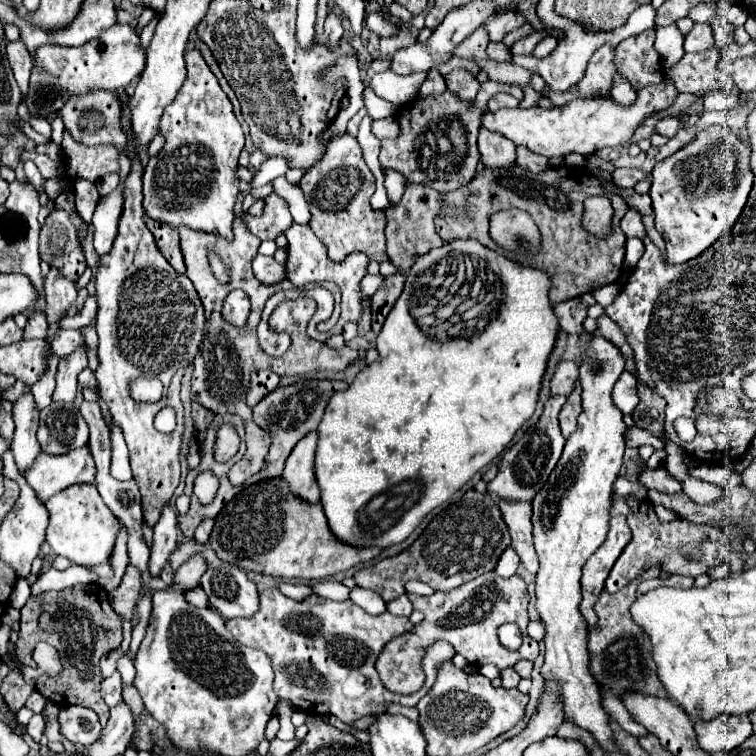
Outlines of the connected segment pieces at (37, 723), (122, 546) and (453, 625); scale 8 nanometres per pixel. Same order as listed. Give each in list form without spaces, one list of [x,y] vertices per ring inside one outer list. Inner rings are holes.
[[[34,714],[32,720],[30,720],[28,726],[26,726],[26,732],[34,738],[34,742],[40,742],[40,738],[42,738],[42,730],[44,730],[44,720],[42,720],[40,714]]]
[[[122,528],[122,532],[120,532],[118,540],[116,540],[116,548],[114,548],[112,558],[110,558],[110,564],[112,564],[112,568],[114,568],[114,578],[112,578],[110,582],[106,582],[106,580],[100,582],[100,586],[102,586],[102,588],[108,588],[108,590],[116,588],[116,586],[120,584],[120,578],[122,578],[122,574],[124,574],[124,568],[128,566],[128,554],[126,554],[126,530],[124,530],[124,528]]]
[[[490,572],[484,576],[478,576],[470,580],[468,584],[454,588],[450,592],[434,592],[432,596],[416,596],[408,594],[414,610],[420,610],[424,614],[422,624],[416,626],[416,630],[410,634],[410,638],[418,644],[418,650],[438,642],[446,640],[454,646],[456,654],[462,654],[468,664],[482,666],[482,664],[494,664],[498,668],[514,666],[516,660],[530,660],[534,662],[538,656],[538,642],[532,640],[526,632],[528,626],[528,602],[530,594],[526,590],[526,584],[520,576],[500,578],[498,574]],[[506,622],[516,622],[522,630],[522,646],[518,650],[508,650],[498,640],[498,628]]]

